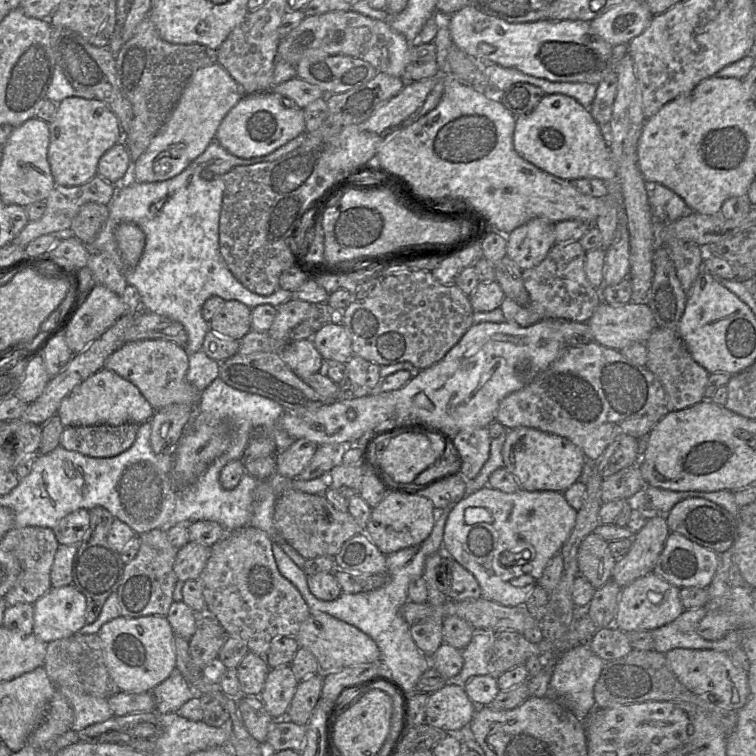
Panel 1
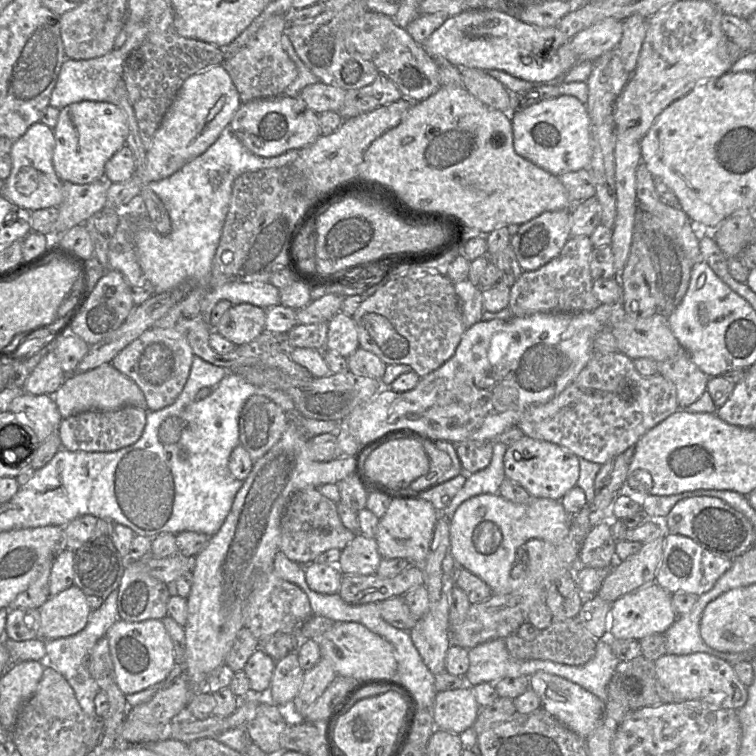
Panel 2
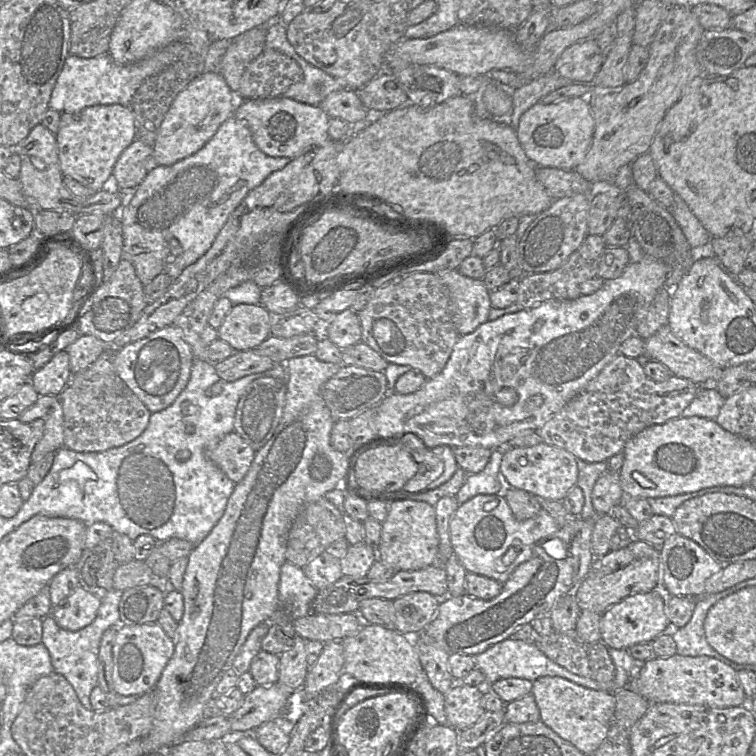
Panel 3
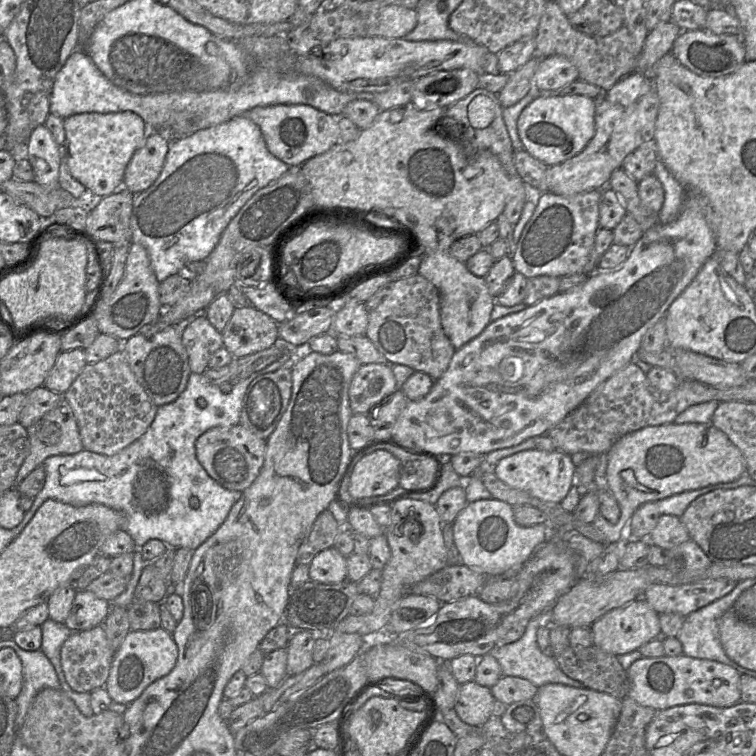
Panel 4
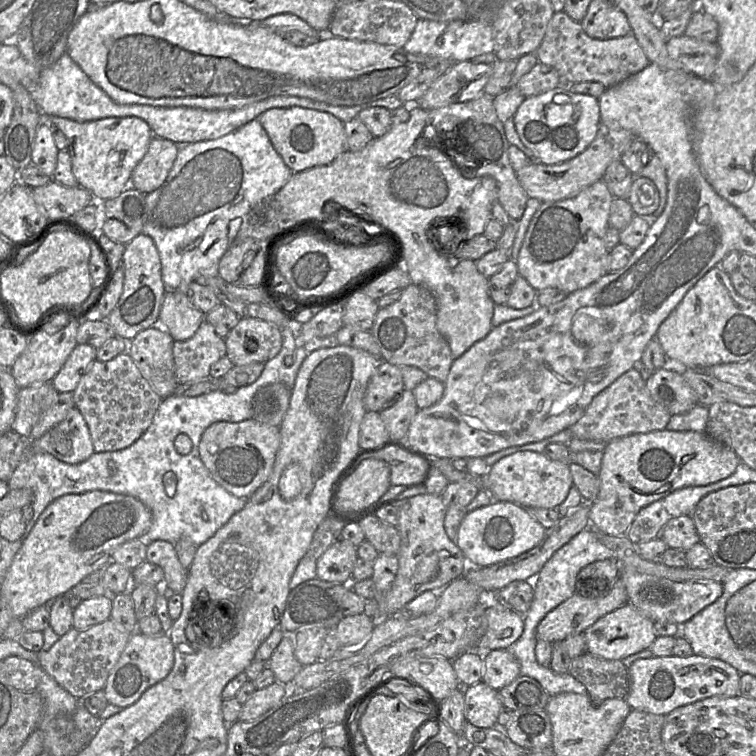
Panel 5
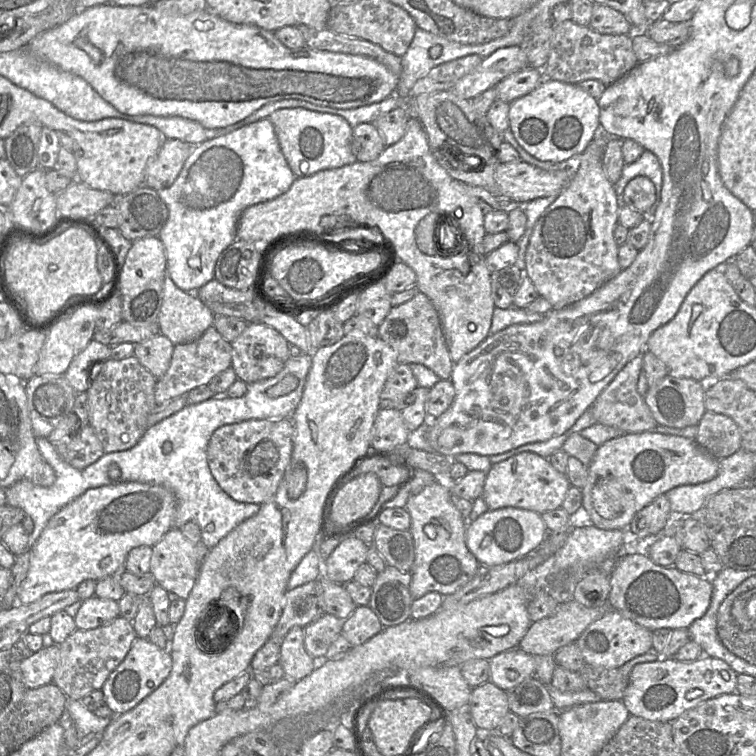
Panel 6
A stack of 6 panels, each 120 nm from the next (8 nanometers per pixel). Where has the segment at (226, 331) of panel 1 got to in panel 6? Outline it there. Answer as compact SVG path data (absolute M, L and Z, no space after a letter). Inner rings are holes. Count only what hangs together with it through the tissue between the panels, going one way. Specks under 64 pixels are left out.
M261 322L248 323L246 329L231 345L231 366L237 379L246 384L276 376L290 357L290 344L287 340L277 330Z

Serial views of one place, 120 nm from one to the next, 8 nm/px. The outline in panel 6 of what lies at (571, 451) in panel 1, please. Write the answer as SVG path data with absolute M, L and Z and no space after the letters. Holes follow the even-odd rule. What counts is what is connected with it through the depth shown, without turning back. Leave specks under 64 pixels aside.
M522 452L492 464L486 472L482 497L490 510L516 507L541 515L561 507L570 485L567 475L558 472L548 458L533 452Z

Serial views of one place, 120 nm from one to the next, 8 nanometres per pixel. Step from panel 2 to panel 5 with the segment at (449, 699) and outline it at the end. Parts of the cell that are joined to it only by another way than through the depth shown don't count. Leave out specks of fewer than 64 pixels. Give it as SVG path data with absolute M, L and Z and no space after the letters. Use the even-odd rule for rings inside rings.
M480 681L463 688L465 718L480 728L492 728L503 707L499 691Z

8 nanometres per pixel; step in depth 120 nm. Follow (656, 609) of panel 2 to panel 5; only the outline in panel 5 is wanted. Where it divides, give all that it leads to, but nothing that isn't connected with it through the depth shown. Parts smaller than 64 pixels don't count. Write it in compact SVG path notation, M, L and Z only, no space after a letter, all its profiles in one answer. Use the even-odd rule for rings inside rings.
M630 603L617 608L598 619L584 632L587 653L608 660L623 660L624 658L650 649L656 639L654 621L640 612Z

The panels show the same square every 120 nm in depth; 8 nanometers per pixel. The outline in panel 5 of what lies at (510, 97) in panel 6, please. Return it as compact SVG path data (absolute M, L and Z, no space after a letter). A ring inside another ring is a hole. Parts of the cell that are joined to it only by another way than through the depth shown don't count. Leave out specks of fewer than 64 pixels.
M538 62L515 85L525 97L542 94L560 86L562 79L557 70Z

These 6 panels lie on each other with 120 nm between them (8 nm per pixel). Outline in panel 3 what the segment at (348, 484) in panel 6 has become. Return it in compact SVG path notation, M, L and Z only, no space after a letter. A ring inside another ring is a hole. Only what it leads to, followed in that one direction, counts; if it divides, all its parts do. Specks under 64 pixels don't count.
M405 442L382 445L360 453L354 464L354 480L360 488L368 492L389 493L399 489L418 472L418 465L411 452L412 448Z

